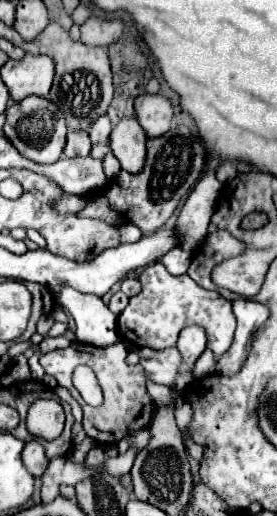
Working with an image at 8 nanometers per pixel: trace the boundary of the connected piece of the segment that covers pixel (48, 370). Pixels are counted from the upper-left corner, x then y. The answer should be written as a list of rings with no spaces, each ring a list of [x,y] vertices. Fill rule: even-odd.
[[[71,342],[63,350],[53,350],[45,356],[41,356],[41,366],[45,368],[45,374],[53,376],[57,380],[57,384],[65,386],[73,394],[73,398],[81,404],[81,408],[83,408],[83,428],[85,428],[87,436],[93,438],[95,442],[101,442],[101,444],[115,444],[123,438],[131,438],[135,432],[139,432],[143,428],[149,428],[149,422],[153,420],[153,414],[155,414],[155,404],[153,404],[151,396],[147,394],[145,372],[141,368],[141,364],[129,366],[125,362],[125,358],[127,358],[127,348],[121,342],[117,342],[109,348],[93,348],[91,344]],[[79,364],[87,364],[95,372],[95,376],[101,384],[105,400],[99,408],[93,408],[93,406],[85,404],[81,394],[71,384],[71,374]]]

